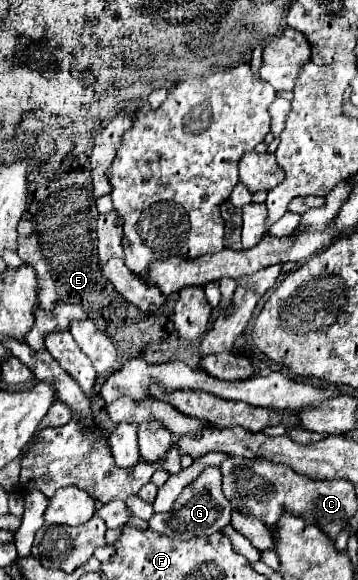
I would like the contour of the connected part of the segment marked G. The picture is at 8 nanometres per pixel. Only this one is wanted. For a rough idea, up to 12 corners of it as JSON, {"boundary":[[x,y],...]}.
{"boundary":[[208,467],[148,519],[172,539],[204,537],[230,525],[218,467]]}

